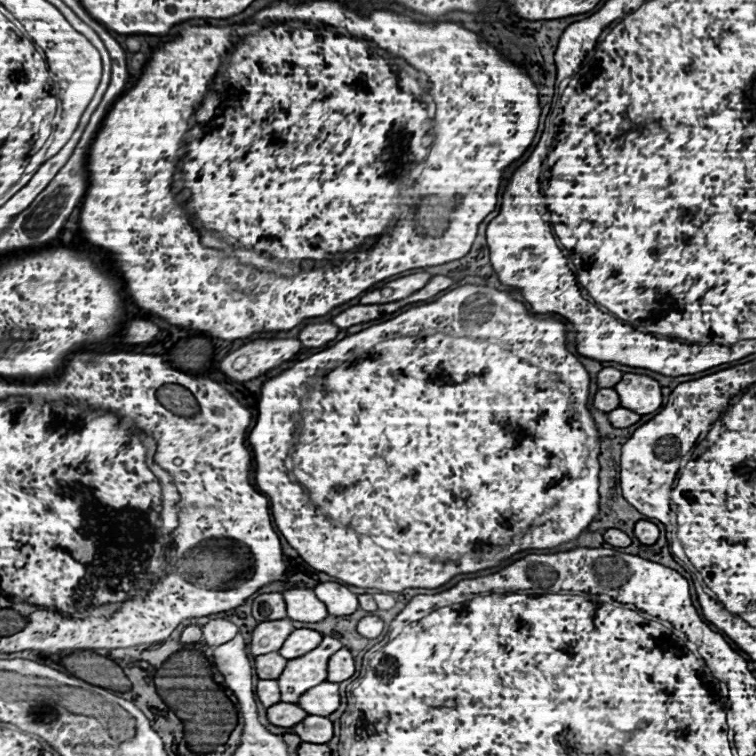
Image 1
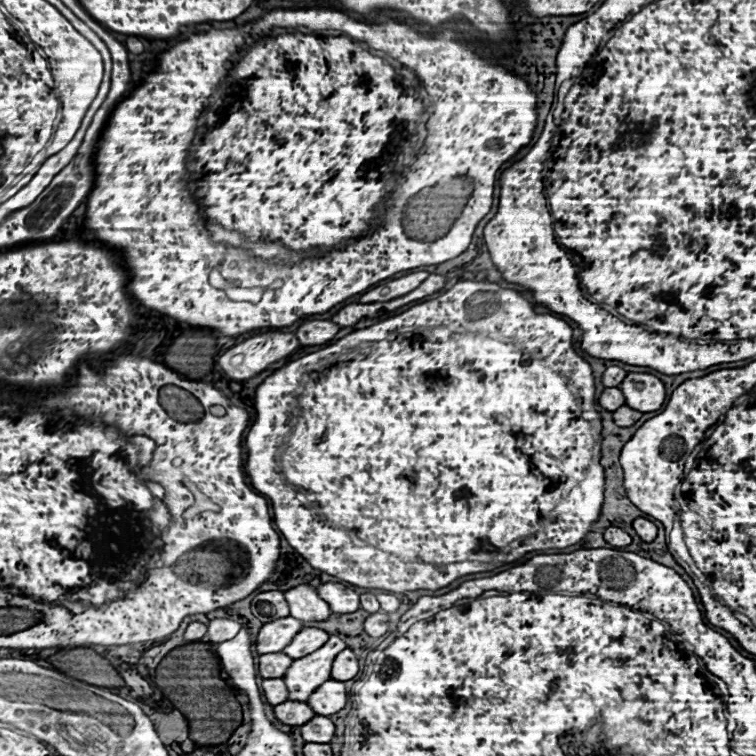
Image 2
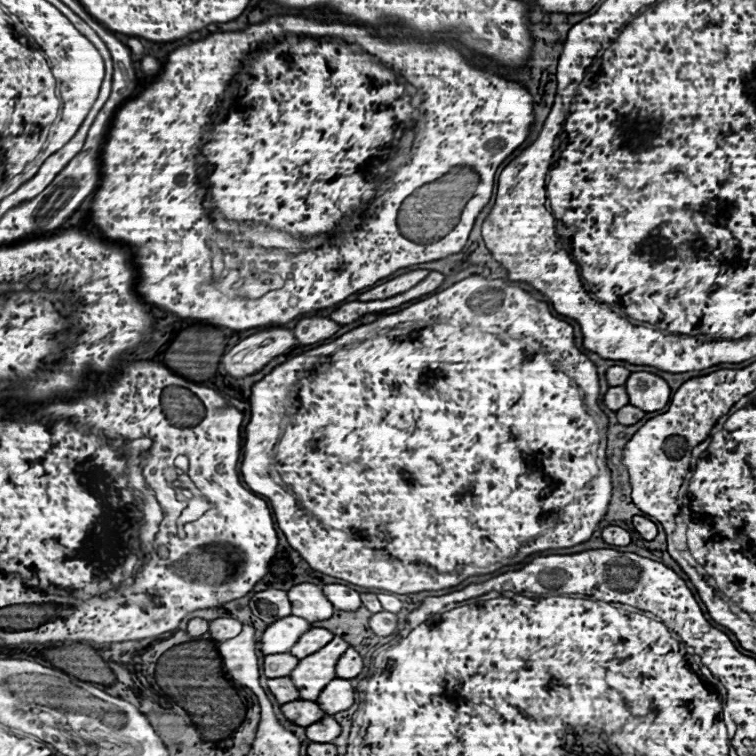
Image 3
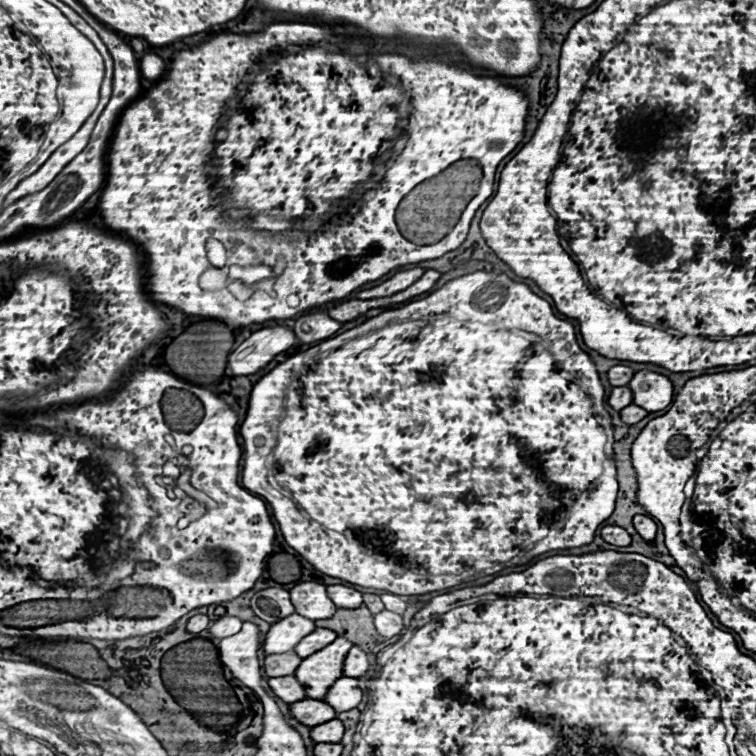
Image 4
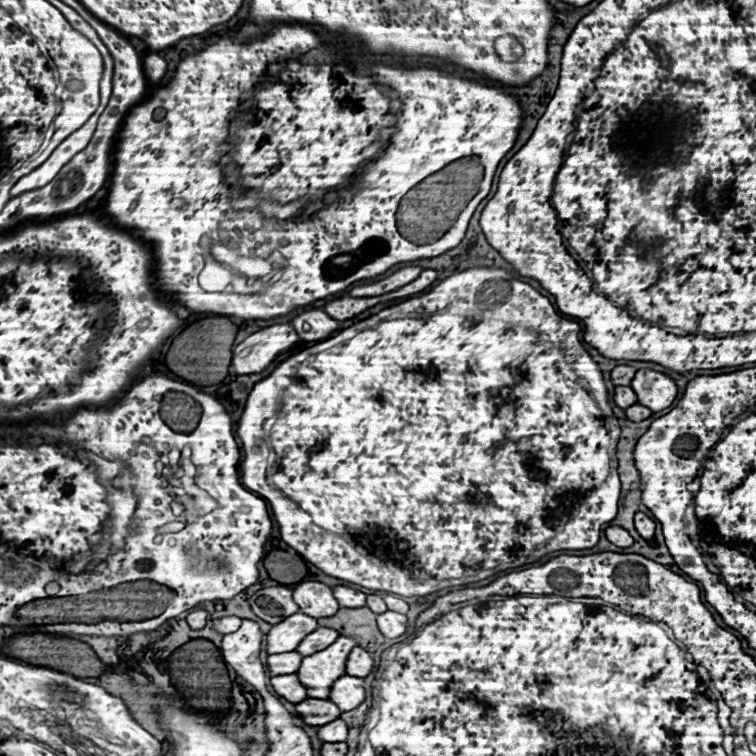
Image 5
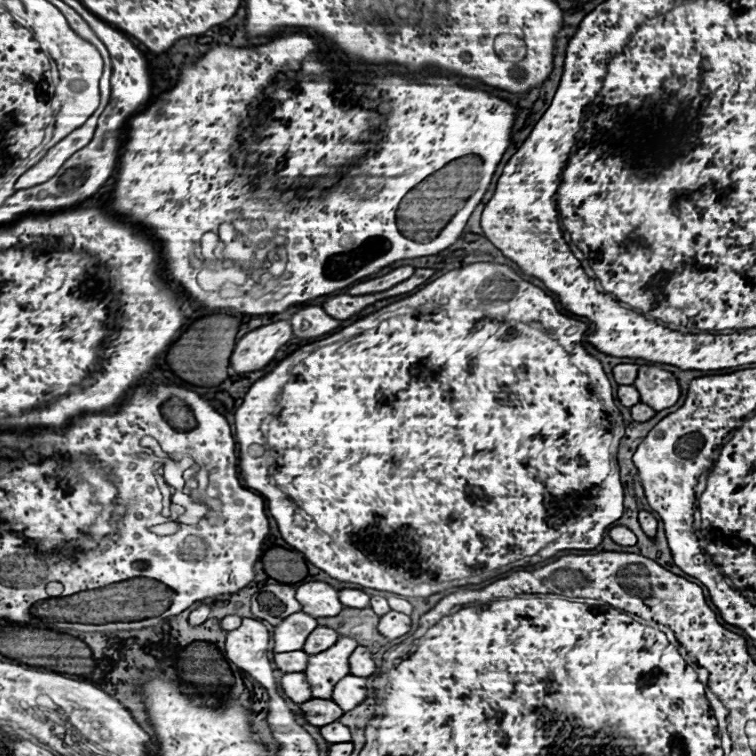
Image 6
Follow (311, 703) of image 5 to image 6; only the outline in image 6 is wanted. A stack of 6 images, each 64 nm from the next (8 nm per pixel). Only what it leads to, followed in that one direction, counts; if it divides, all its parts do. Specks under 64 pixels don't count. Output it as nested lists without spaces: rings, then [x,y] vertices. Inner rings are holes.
[[[312,698],[312,700],[304,702],[302,712],[304,712],[306,720],[314,726],[326,726],[344,714],[334,700],[322,700],[322,698]]]

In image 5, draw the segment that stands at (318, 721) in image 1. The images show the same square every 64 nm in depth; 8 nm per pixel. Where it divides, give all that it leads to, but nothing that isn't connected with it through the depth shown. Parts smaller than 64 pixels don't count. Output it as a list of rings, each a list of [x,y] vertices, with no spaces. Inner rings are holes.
[[[340,718],[330,722],[330,724],[324,724],[318,728],[318,738],[324,740],[324,742],[344,742],[348,738],[348,728],[346,730],[336,730],[336,728],[342,728],[346,726]]]

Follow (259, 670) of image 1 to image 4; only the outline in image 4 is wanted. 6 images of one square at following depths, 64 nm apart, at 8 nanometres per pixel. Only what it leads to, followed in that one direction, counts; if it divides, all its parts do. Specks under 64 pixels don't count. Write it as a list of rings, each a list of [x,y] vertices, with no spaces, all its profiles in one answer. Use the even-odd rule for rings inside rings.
[[[286,652],[284,656],[278,656],[278,658],[272,658],[272,656],[266,656],[264,660],[264,670],[268,676],[288,676],[288,674],[294,674],[298,664],[302,662],[302,658],[292,658],[292,654],[296,656],[296,652]]]

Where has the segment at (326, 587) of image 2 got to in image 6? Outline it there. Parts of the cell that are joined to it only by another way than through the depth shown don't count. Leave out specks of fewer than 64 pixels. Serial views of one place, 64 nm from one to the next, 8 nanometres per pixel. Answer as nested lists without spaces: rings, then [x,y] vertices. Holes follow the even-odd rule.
[[[344,588],[340,590],[340,602],[346,606],[346,608],[356,608],[356,610],[362,610],[370,604],[370,596],[362,590],[350,590],[350,588]]]

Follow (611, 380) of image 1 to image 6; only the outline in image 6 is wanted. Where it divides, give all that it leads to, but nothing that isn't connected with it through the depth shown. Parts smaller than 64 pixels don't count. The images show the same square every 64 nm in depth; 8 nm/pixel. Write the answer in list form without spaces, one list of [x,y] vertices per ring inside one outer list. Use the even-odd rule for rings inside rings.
[[[618,364],[614,370],[614,380],[618,384],[634,384],[638,376],[638,366],[636,364]]]

